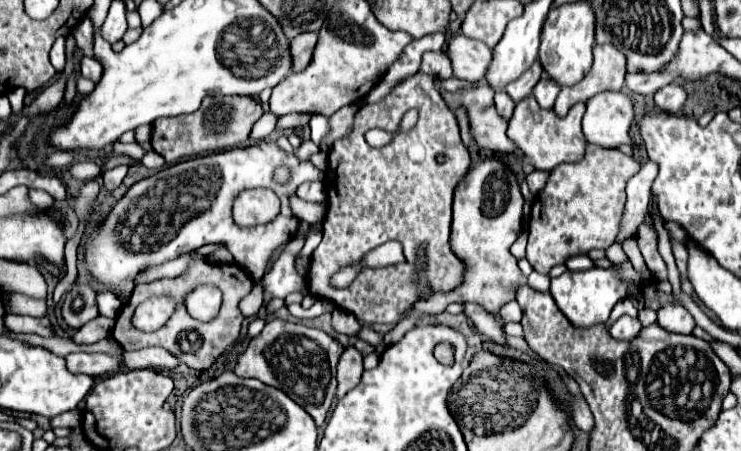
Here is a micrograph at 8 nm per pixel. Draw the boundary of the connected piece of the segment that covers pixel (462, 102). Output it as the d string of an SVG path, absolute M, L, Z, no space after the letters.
M486 83L472 89L460 89L456 93L444 93L442 97L452 111L458 107L466 109L472 137L480 149L494 153L510 153L516 149L514 143L506 137L508 121L496 113L492 89Z

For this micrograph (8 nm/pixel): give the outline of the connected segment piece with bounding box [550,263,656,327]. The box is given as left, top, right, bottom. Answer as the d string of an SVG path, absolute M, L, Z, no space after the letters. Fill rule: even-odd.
M622 263L622 265L616 265L612 269L600 269L600 267L594 267L590 271L580 271L580 273L574 273L574 271L566 271L564 275L552 279L552 285L550 285L550 295L552 299L556 301L558 309L568 317L568 321L574 325L574 327L592 327L592 325L598 325L598 323L606 323L606 319L610 317L610 311L612 307L616 305L616 301L624 299L628 295L628 285L622 281L622 279L628 279L628 281L634 281L636 287L642 289L644 295L648 295L650 299L656 297L656 287L652 281L644 281L630 263Z

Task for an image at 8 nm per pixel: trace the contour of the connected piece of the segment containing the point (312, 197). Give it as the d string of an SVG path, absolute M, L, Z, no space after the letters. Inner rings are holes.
M302 183L298 187L298 197L302 197L304 201L326 201L326 189L324 189L324 183Z

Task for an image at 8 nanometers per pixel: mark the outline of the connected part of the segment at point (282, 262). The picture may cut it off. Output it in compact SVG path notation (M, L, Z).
M308 233L302 235L302 239L292 239L284 247L282 255L276 259L276 263L266 271L266 275L260 281L264 291L268 291L270 295L280 297L280 299L284 299L290 293L304 293L302 287L306 285L306 281L304 281L304 277L300 277L296 273L294 259L300 253L300 249L304 247L306 237L308 237Z

